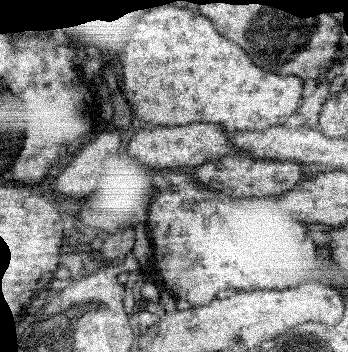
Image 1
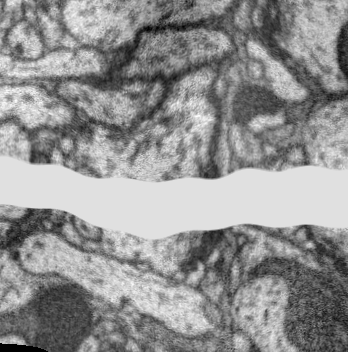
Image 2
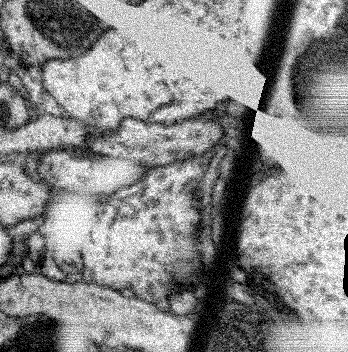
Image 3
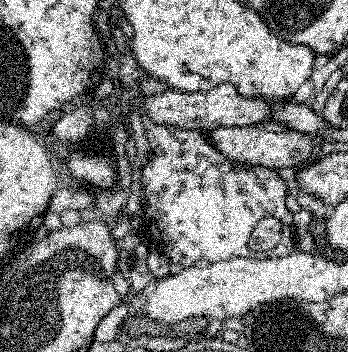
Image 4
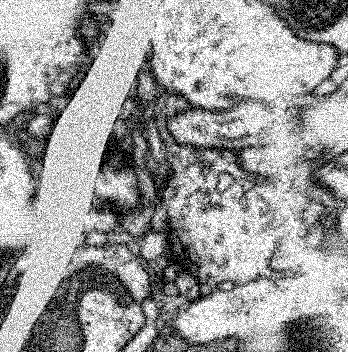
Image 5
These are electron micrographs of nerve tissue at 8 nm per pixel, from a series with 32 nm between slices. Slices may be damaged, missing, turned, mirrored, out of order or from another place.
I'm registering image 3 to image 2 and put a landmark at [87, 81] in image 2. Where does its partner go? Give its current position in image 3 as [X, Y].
[72, 154]

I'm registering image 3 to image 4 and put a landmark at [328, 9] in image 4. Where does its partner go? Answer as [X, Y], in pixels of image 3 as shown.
[28, 20]

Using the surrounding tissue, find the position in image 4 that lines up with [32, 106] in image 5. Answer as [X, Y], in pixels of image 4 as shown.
[57, 107]

